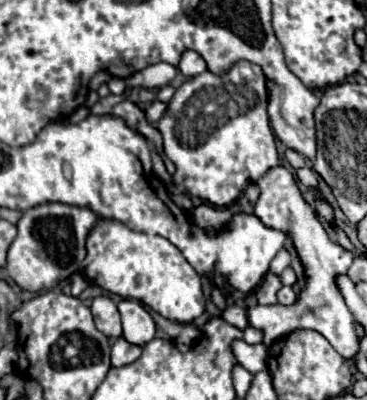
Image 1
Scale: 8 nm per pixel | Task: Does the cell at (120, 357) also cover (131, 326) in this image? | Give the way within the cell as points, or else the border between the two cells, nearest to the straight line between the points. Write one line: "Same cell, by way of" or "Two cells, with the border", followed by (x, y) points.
Two cells, with the border (121, 337), (125, 338), (128, 342), (130, 342), (130, 344), (135, 344), (136, 346), (143, 347)

